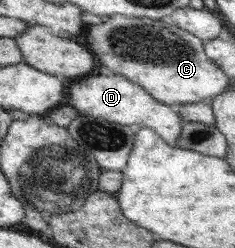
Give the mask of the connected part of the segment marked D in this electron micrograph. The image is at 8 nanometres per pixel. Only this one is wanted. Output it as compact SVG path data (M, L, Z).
M90 74L71 80L68 87L68 105L72 105L80 115L102 118L108 122L142 129L151 128L159 133L169 145L178 143L184 125L183 116L176 107L164 104L151 95L145 88L140 88L135 81L125 76L105 76Z

